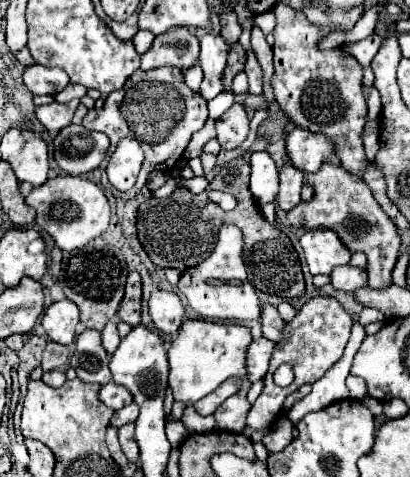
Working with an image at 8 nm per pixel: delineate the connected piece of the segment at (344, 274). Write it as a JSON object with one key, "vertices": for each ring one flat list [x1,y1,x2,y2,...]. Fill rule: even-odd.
{"vertices":[[343,264,331,272,331,284,345,292,355,292,367,284,367,272,363,268]]}

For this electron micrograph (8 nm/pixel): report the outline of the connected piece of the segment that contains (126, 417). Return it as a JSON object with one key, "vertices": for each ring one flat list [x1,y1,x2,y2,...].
{"vertices":[[135,404,125,406,125,408,121,408,121,410,117,410,117,412,113,414,113,418,111,418,111,426,121,428,121,426,125,426,125,424,129,424,129,422,135,422,137,414,139,414,139,408,137,408]]}

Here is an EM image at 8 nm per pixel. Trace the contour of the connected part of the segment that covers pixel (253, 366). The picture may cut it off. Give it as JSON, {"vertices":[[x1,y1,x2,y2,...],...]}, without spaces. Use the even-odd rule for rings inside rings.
{"vertices":[[265,336,253,340,251,346,247,346,247,378,249,378,249,382,261,380,267,374,267,364,269,364,273,346,275,346,275,342,267,340]]}

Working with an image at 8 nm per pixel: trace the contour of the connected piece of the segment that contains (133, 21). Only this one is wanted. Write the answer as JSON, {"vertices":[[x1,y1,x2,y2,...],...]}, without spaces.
{"vertices":[[131,14,131,16,129,16,127,20,123,20,123,22,117,22,117,20,109,18,107,26,113,30,113,34,115,34,117,38,129,40,129,38,133,38,133,36,137,34,137,30,139,30,139,26,137,26,137,14]]}

